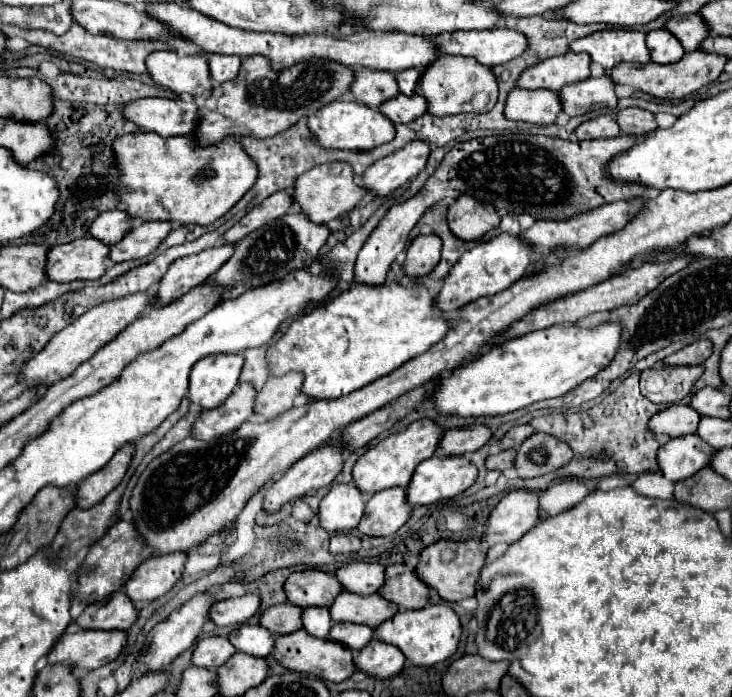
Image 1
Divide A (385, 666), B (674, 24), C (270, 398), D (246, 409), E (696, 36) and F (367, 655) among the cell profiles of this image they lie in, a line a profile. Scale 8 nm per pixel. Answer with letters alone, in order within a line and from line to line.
A F
B E
C
D

